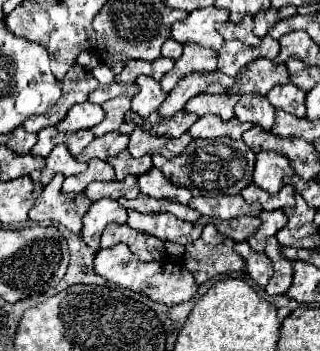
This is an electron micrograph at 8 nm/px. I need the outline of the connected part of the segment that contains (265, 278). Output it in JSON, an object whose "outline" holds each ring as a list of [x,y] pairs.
{"outline":[[[248,241],[236,243],[236,253],[246,259],[248,275],[250,275],[260,287],[266,287],[266,283],[268,283],[270,277],[272,277],[272,261],[270,261],[264,253],[252,251],[250,245],[248,245]]]}

